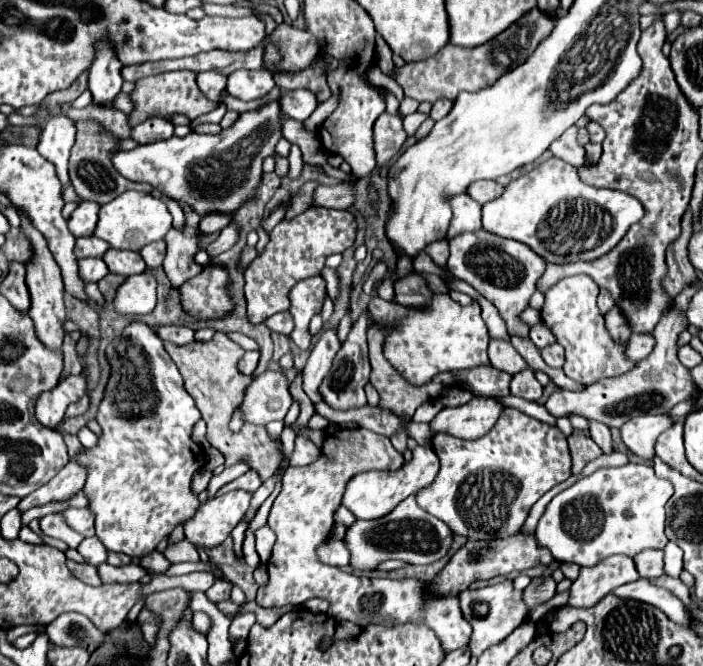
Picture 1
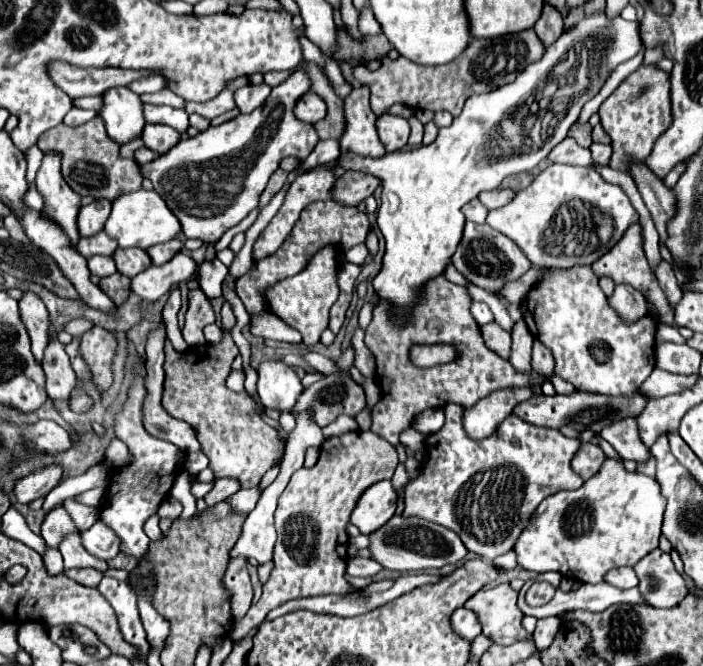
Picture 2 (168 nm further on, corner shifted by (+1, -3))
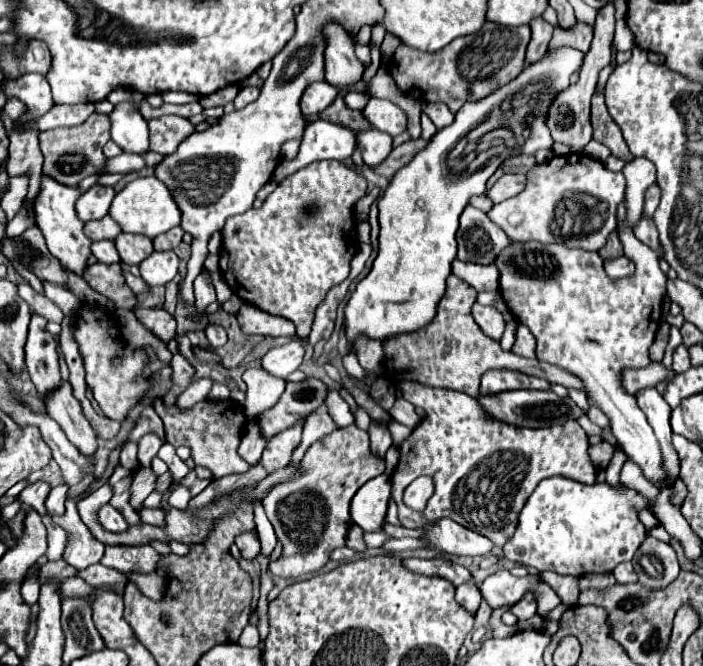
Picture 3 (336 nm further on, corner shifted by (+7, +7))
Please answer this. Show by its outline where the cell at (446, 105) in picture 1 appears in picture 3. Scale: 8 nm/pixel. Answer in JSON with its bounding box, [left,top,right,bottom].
[423,102,455,128]

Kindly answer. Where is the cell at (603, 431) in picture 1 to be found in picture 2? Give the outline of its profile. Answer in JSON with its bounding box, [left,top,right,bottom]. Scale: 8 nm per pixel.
[513,458,665,582]

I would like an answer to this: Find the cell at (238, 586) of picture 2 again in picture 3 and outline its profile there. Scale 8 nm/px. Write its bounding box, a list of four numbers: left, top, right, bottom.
[235,532,260,560]

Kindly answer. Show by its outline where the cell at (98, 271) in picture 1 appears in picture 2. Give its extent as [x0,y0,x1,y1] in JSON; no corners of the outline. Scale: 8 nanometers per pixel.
[87,256,117,278]

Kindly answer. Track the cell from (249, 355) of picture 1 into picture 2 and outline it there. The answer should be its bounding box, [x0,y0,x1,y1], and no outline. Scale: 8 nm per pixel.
[226,369,245,392]

